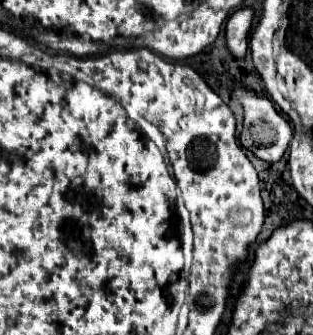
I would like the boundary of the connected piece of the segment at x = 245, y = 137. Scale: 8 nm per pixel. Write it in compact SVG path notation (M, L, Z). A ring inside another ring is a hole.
M235 83L235 95L241 99L243 109L245 109L245 123L243 123L243 131L239 135L239 141L245 149L253 151L259 159L267 161L267 163L275 163L283 157L285 149L289 147L289 141L293 137L293 129L291 123L285 121L283 115L277 113L277 109L273 107L271 99L267 97L257 97L253 91L245 89L241 83Z

